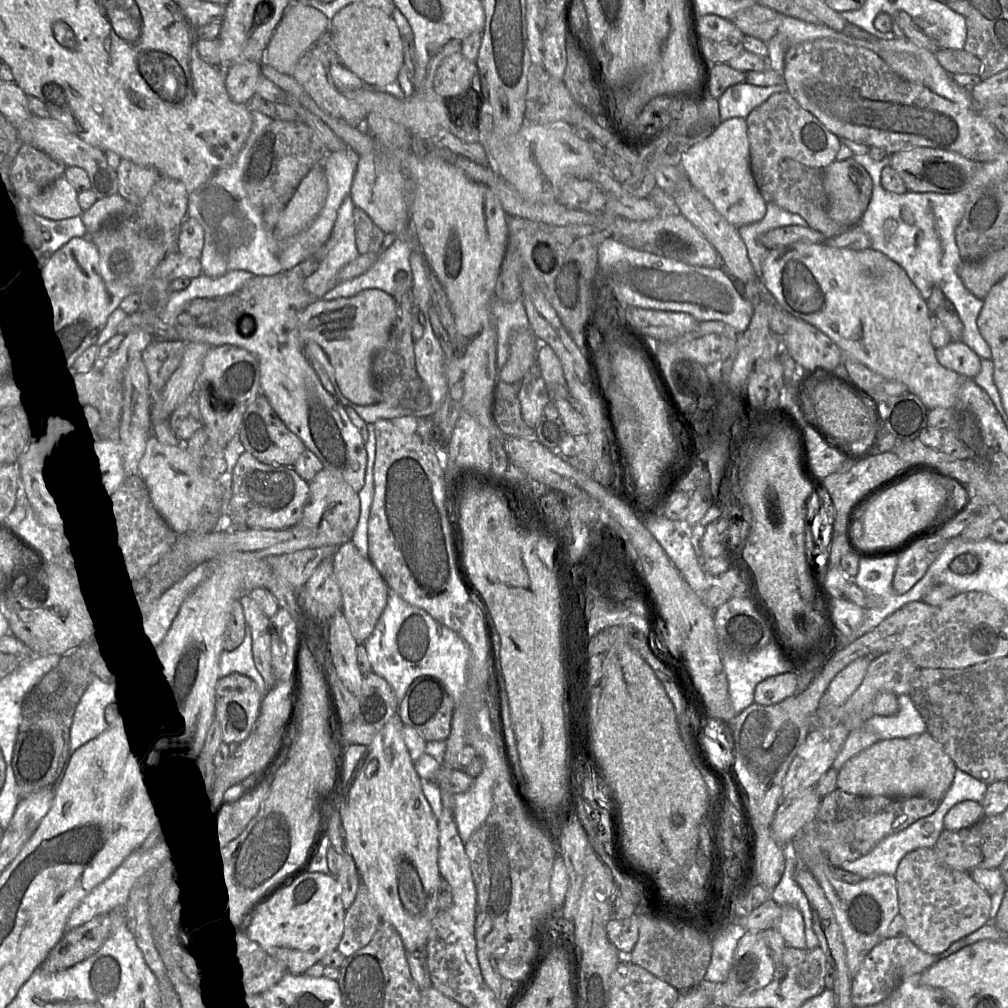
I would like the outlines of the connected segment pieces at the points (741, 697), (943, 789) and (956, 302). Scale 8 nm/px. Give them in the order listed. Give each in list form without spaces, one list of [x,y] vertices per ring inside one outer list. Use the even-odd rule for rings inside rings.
[[[770,642],[752,652],[723,653],[722,665],[729,684],[730,699],[737,713],[754,703],[754,690],[760,682],[792,672],[792,665]]]
[[[926,732],[909,738],[877,741],[855,755],[838,771],[837,789],[857,796],[911,797],[922,795],[941,801],[953,783],[955,771],[956,766],[953,761],[943,751],[941,745]]]
[[[839,138],[854,153],[854,159],[868,172],[872,180],[872,192],[868,206],[859,225],[869,236],[871,246],[901,266],[922,298],[929,299],[932,289],[939,287],[945,297],[955,306],[963,324],[962,341],[981,359],[991,359],[989,345],[982,337],[977,318],[983,307],[983,300],[974,296],[963,284],[958,268],[963,261],[955,241],[955,230],[959,224],[973,186],[964,187],[954,193],[912,192],[893,193],[881,185],[882,169],[889,164],[889,158],[874,160],[869,155],[870,146],[847,138]]]

